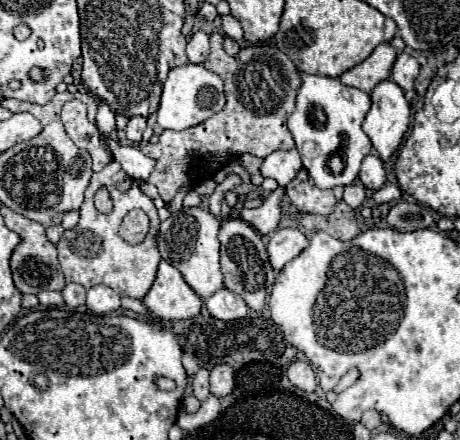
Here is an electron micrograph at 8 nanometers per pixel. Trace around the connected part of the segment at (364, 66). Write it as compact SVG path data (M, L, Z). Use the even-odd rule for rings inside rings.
M380 44L374 48L374 52L364 62L360 62L352 70L344 72L338 80L346 86L354 86L354 88L370 94L378 82L382 82L390 76L396 56L398 54L390 44Z

